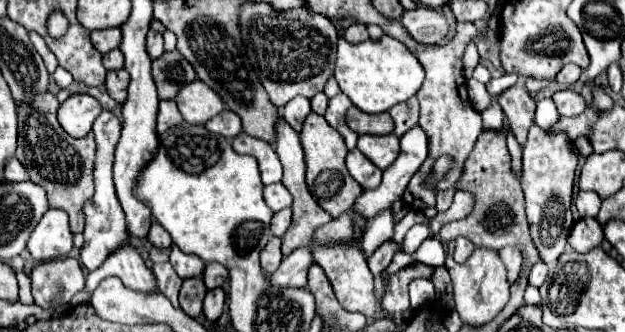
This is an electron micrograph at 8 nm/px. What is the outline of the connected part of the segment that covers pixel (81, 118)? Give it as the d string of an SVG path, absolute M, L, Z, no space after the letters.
M72 94L58 108L60 126L74 138L82 138L92 130L94 120L102 112L102 106L96 98L88 94Z

